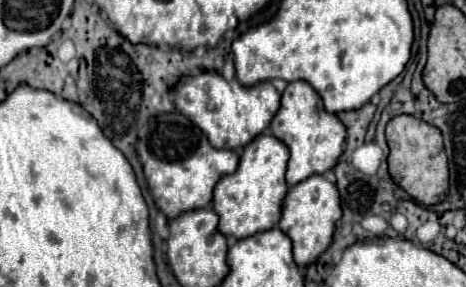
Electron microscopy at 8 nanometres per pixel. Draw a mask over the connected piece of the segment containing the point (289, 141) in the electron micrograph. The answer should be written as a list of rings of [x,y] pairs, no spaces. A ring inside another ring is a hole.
[[[300,80],[288,84],[286,92],[282,94],[282,106],[274,116],[270,130],[290,150],[290,160],[286,170],[286,182],[290,186],[300,184],[302,180],[314,174],[324,174],[332,170],[340,162],[340,156],[344,152],[346,126],[340,122],[336,114],[326,112],[316,90],[310,84],[304,84]]]

